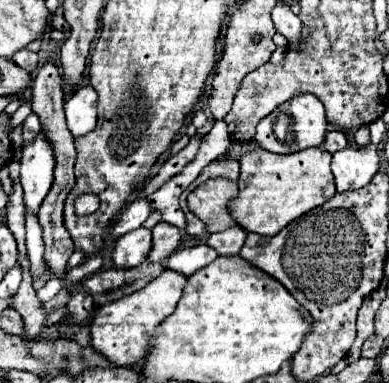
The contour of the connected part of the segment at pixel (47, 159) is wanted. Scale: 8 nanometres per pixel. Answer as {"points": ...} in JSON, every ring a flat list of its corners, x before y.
{"points":[[40,130,30,144,22,148,22,160,20,160,20,182,24,188,24,202,30,212,38,212,38,206,42,204,44,196,48,194,48,188,54,180,54,148,50,140]]}

